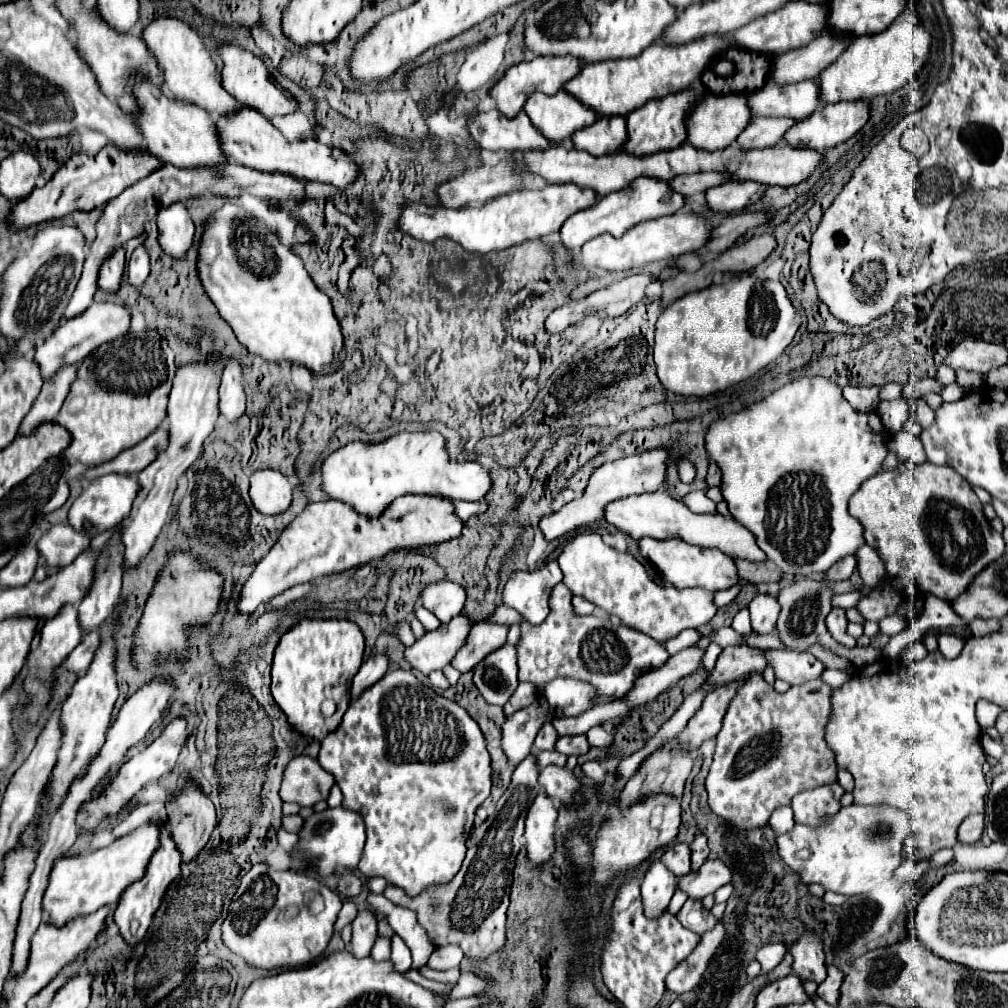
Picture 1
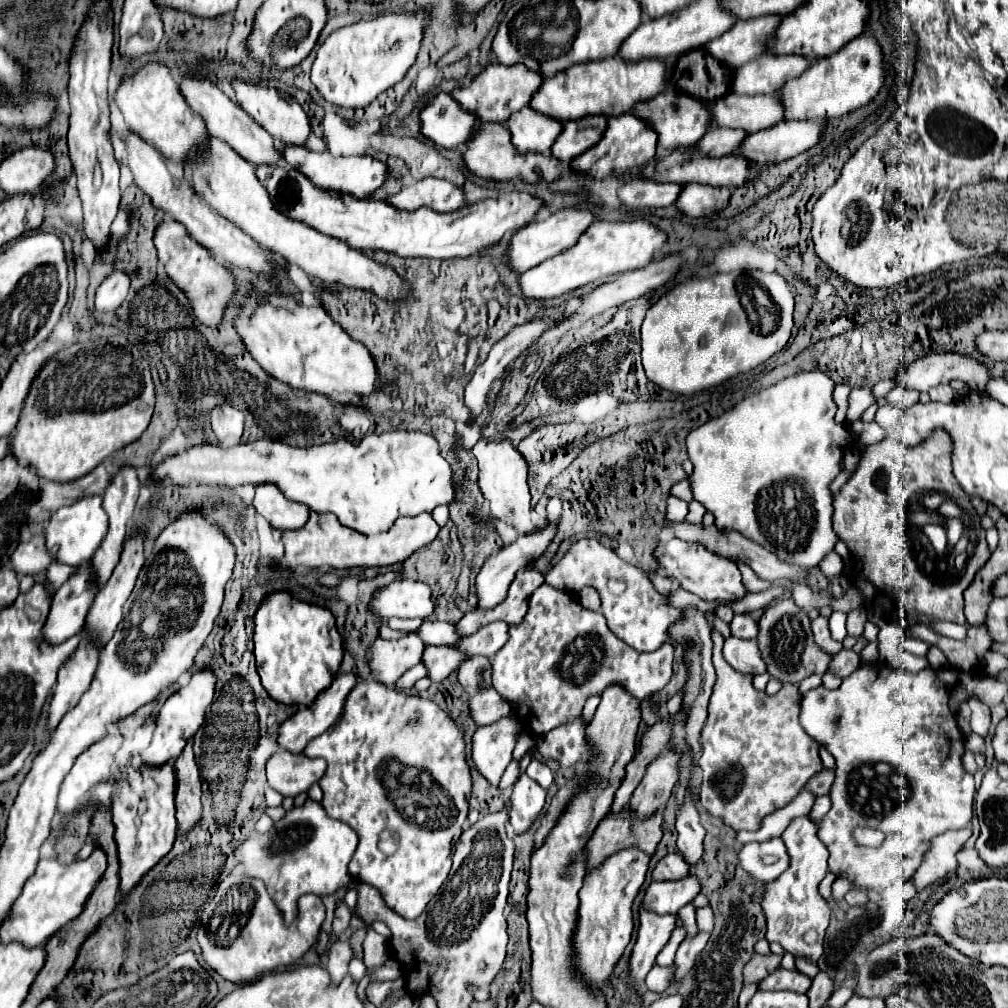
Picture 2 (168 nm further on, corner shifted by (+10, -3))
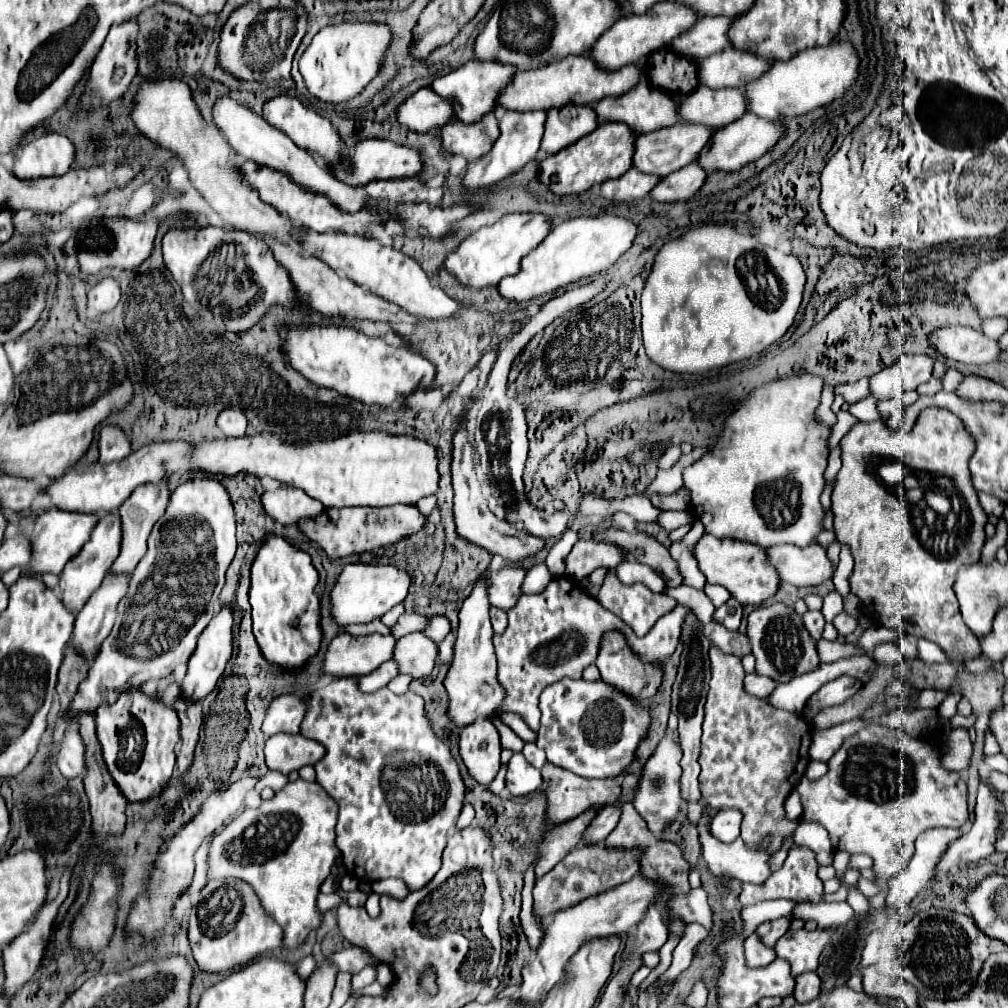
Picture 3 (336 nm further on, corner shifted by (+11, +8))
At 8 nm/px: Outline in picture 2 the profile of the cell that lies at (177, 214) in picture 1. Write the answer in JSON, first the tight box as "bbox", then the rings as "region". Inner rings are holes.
{"bbox":[153,220,233,326],"region":[[[163,220],[157,228],[155,228],[155,236],[153,236],[155,248],[159,252],[159,262],[163,266],[163,270],[167,272],[167,276],[187,294],[187,298],[193,304],[195,316],[209,326],[215,326],[225,310],[227,300],[233,294],[233,276],[227,268],[223,268],[223,264],[219,264],[207,248],[203,248],[197,240],[193,240],[183,224],[177,224],[175,220]]]}

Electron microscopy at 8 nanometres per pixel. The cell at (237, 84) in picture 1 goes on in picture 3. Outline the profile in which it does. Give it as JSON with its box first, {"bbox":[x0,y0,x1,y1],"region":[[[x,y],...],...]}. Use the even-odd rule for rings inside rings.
{"bbox":[264,97,342,167],"region":[[[274,97],[264,105],[264,117],[268,119],[268,123],[272,123],[274,127],[278,127],[280,131],[284,131],[298,147],[306,149],[306,151],[314,151],[318,155],[322,155],[326,167],[338,165],[338,161],[342,159],[342,137],[340,133],[332,127],[332,123],[324,117],[320,117],[318,113],[314,113],[312,109],[306,109],[298,99],[294,97]]]}

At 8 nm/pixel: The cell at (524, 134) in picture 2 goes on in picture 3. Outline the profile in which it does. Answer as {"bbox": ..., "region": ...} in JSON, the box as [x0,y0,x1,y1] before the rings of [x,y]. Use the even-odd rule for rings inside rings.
{"bbox":[462,111,546,191],"region":[[[526,111],[526,113],[504,113],[500,119],[500,137],[496,139],[494,147],[474,161],[464,179],[462,179],[462,189],[464,191],[478,191],[478,189],[490,189],[496,183],[508,179],[510,175],[518,173],[524,169],[524,165],[532,159],[536,159],[538,149],[540,149],[540,139],[544,133],[544,121],[546,113],[544,111]]]}

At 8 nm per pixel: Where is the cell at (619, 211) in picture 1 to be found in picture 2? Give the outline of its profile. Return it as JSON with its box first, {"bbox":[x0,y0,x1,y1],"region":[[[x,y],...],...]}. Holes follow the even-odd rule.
{"bbox":[507,207,597,274],"region":[[[571,207],[551,214],[543,222],[533,222],[533,224],[521,228],[517,234],[513,234],[511,244],[509,244],[509,252],[507,252],[509,254],[509,268],[523,274],[529,268],[535,268],[537,264],[541,264],[543,260],[565,252],[565,248],[571,248],[573,244],[577,244],[577,240],[581,238],[581,232],[585,232],[585,228],[589,228],[589,224],[593,224],[595,220],[597,218],[591,210],[578,210]]]}

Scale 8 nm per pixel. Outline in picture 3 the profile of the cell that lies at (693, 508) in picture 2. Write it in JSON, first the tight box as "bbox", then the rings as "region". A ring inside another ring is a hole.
{"bbox":[658,511,694,531],"region":[[[664,511],[658,517],[658,525],[666,531],[672,531],[680,525],[688,525],[688,521],[694,521],[694,517],[690,517],[686,511]]]}

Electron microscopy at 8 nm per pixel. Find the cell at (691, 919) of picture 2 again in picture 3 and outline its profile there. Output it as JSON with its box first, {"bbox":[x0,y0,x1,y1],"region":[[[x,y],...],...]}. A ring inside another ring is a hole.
{"bbox":[638,935,680,993],"region":[[[668,935],[668,939],[666,943],[663,945],[662,949],[660,949],[660,962],[659,964],[651,971],[649,976],[644,980],[644,983],[638,987],[638,993],[642,993],[646,987],[651,985],[654,981],[656,981],[659,976],[664,974],[666,970],[670,967],[672,961],[672,954],[680,941],[680,937],[674,937],[673,935]]]}

